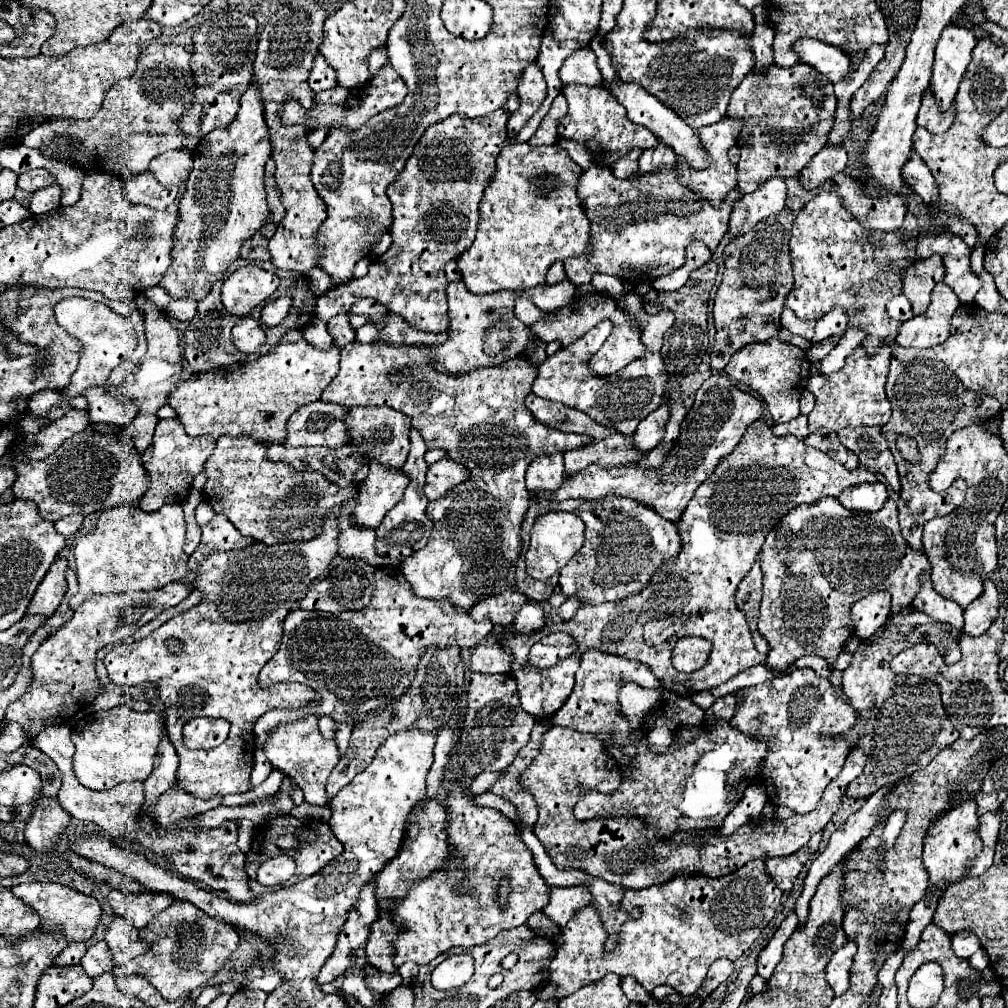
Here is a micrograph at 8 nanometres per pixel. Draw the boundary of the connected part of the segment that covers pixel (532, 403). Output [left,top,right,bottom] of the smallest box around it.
[526,394,614,438]

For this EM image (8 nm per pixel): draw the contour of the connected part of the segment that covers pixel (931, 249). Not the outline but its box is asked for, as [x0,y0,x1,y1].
[916,232,982,304]

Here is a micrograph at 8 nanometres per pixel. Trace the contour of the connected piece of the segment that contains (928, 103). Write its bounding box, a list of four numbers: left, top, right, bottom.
[916,90,956,134]

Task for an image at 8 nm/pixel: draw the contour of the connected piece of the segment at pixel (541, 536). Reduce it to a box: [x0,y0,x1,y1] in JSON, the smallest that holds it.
[526,512,584,578]

